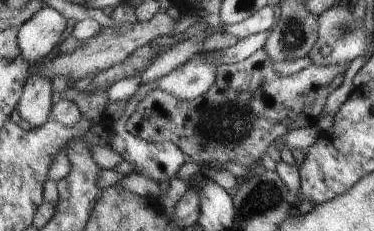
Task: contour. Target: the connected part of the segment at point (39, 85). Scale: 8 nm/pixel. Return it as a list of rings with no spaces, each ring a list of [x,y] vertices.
[[[39,73],[26,78],[23,96],[16,109],[35,128],[45,124],[50,118],[53,106],[51,87],[51,80]]]

